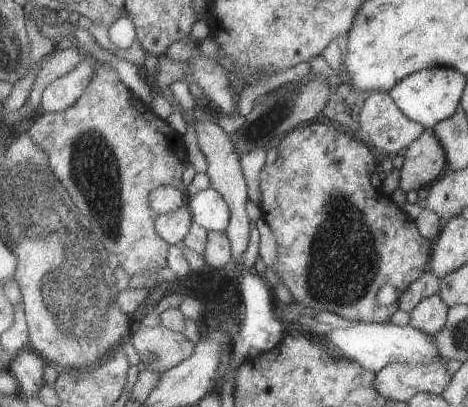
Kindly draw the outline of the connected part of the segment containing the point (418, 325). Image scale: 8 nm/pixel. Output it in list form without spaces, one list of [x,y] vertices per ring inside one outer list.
[[[432,294],[416,303],[408,312],[408,326],[432,336],[440,331],[447,320],[447,305],[440,299],[440,296]]]

